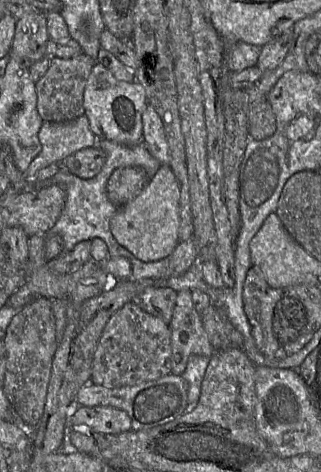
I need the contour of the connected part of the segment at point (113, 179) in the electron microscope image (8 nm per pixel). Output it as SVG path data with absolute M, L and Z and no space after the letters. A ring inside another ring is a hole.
M137 166L117 168L109 177L106 192L111 203L120 208L138 196L150 178Z

